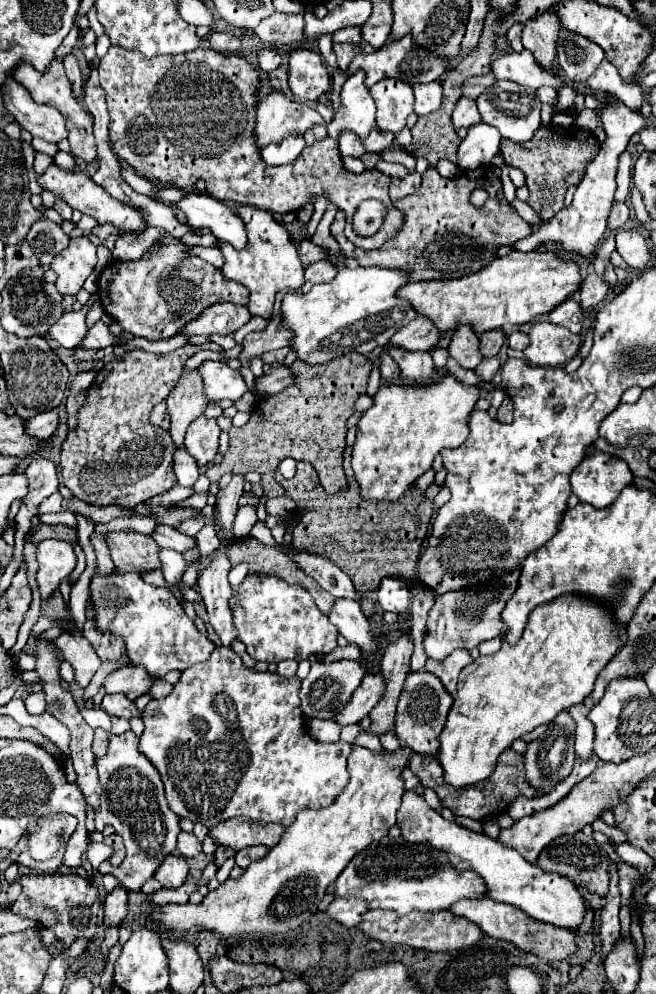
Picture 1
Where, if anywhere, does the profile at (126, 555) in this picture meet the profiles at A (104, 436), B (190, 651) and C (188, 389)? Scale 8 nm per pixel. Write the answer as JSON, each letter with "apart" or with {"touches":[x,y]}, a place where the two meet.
{"A":"apart","B":{"touches":[127,572]},"C":"apart"}

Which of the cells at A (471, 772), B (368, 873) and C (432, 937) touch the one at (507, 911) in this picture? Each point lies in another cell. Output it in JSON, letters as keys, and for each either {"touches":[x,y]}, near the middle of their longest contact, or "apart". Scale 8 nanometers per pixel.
{"A":"apart","B":{"touches":[466,897]},"C":{"touches":[468,920]}}

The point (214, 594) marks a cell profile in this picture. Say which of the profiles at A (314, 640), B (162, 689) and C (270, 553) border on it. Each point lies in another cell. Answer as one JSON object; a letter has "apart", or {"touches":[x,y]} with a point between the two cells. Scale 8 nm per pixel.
{"A":{"touches":[232,616]},"B":"apart","C":{"touches":[227,557]}}

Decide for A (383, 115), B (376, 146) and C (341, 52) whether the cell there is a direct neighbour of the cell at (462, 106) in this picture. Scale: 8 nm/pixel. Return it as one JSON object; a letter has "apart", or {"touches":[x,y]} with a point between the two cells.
{"A":"apart","B":"apart","C":"apart"}

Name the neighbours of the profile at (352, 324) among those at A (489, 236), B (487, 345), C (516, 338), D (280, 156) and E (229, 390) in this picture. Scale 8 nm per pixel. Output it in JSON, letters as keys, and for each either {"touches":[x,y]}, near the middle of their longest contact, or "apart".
{"A":{"touches":[382,267]},"B":"apart","C":"apart","D":"apart","E":"apart"}

